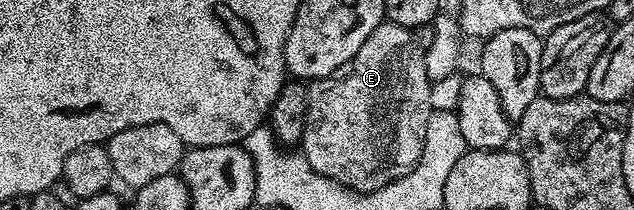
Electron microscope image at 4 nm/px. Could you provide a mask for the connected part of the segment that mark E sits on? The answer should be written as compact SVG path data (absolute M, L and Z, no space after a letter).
M387 19L381 21L370 39L358 47L358 55L328 77L319 77L307 86L308 110L304 124L302 152L304 158L318 171L355 193L378 191L394 179L402 179L418 163L426 139L426 123L430 123L431 87L426 73L425 50L414 43L411 29L395 25Z

